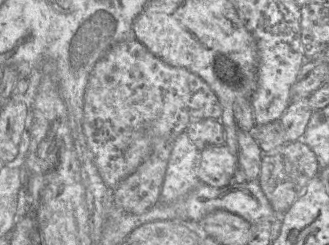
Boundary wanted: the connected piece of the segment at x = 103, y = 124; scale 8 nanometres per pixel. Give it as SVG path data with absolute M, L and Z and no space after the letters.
M130 37L114 45L89 76L83 133L101 178L115 188L149 156L154 139L174 141L191 123L221 116L219 99L202 78L165 63Z

